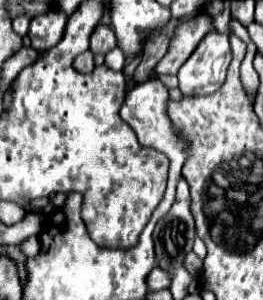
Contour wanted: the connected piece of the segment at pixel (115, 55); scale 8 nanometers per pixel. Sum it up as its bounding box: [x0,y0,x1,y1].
[104,48,124,70]

